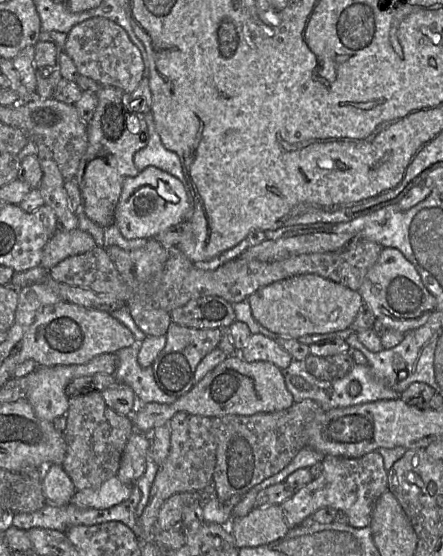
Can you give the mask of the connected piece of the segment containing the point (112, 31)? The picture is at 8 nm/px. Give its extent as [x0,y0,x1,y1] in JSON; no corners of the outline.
[63,17,144,94]

